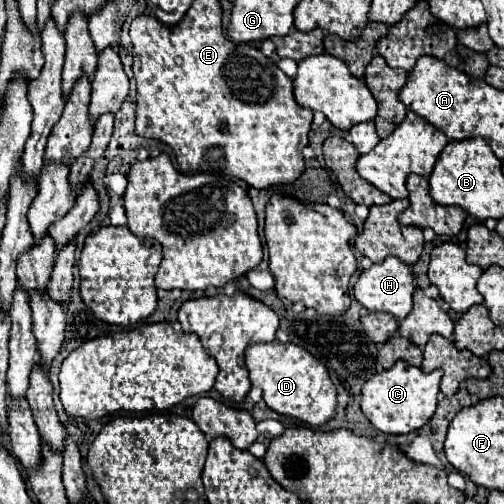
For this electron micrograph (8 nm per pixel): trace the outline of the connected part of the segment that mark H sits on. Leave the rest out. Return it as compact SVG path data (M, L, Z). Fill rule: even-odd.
M390 255L382 263L372 265L370 269L362 271L362 275L360 275L360 279L358 279L356 287L354 287L354 297L368 311L384 311L384 313L394 315L398 321L402 321L412 311L412 295L414 295L414 291L416 291L416 283L414 283L412 269L406 263L402 263L400 259Z

